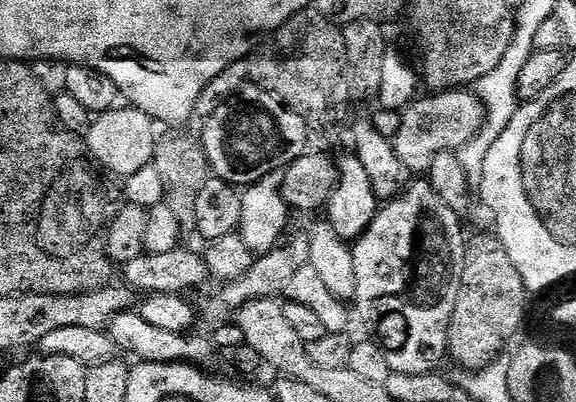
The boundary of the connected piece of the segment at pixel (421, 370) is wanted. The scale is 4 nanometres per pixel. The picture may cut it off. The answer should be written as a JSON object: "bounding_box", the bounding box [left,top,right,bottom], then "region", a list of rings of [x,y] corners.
{"bounding_box":[351,178,467,374],"region":[[[417,178],[410,183],[404,192],[398,194],[394,199],[384,201],[378,207],[373,215],[373,221],[367,226],[365,233],[358,236],[352,241],[351,253],[353,258],[353,294],[351,297],[351,308],[355,313],[355,320],[362,324],[363,327],[369,328],[373,324],[373,320],[381,320],[377,324],[376,343],[380,344],[383,354],[387,358],[387,366],[390,372],[398,372],[399,374],[427,374],[428,372],[437,372],[440,369],[441,359],[444,361],[447,356],[447,334],[449,333],[449,323],[451,322],[451,314],[455,310],[455,298],[457,297],[457,281],[461,279],[461,259],[465,253],[467,236],[461,233],[462,220],[458,213],[451,210],[451,206],[447,206],[447,202],[443,202],[443,198],[439,198],[439,194],[435,194],[435,190],[429,185],[428,179]]]}

